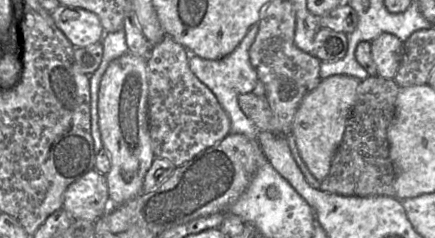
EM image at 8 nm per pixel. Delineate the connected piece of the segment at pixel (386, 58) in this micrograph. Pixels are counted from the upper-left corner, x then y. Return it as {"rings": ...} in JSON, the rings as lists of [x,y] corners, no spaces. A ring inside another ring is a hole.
{"rings":[[[384,32],[371,41],[371,55],[377,76],[393,79],[401,61],[403,42],[394,34]]]}

